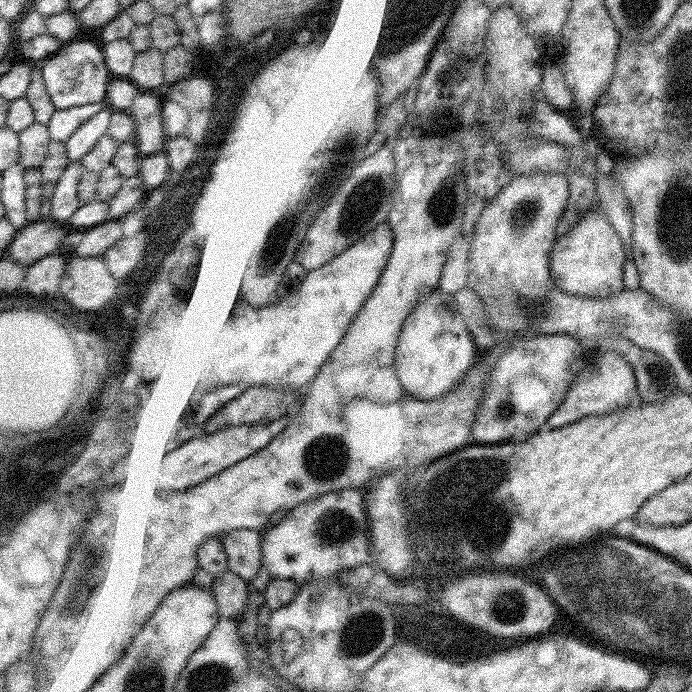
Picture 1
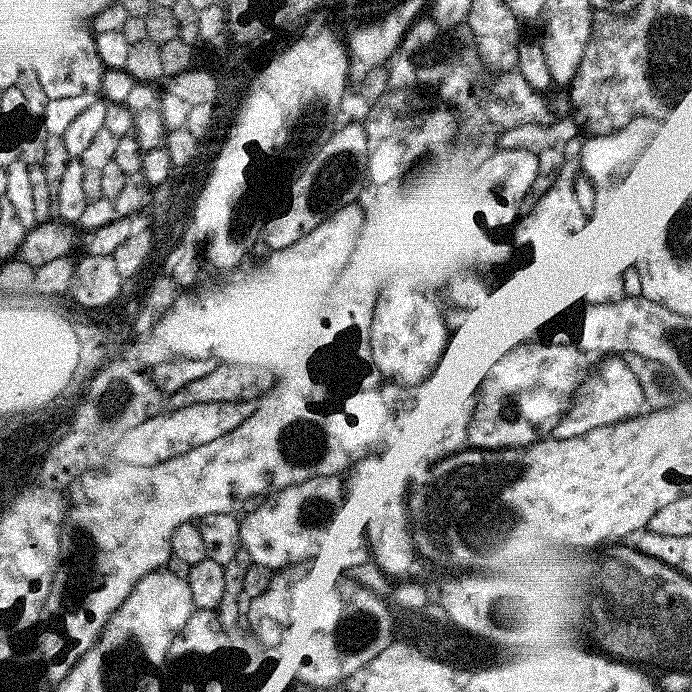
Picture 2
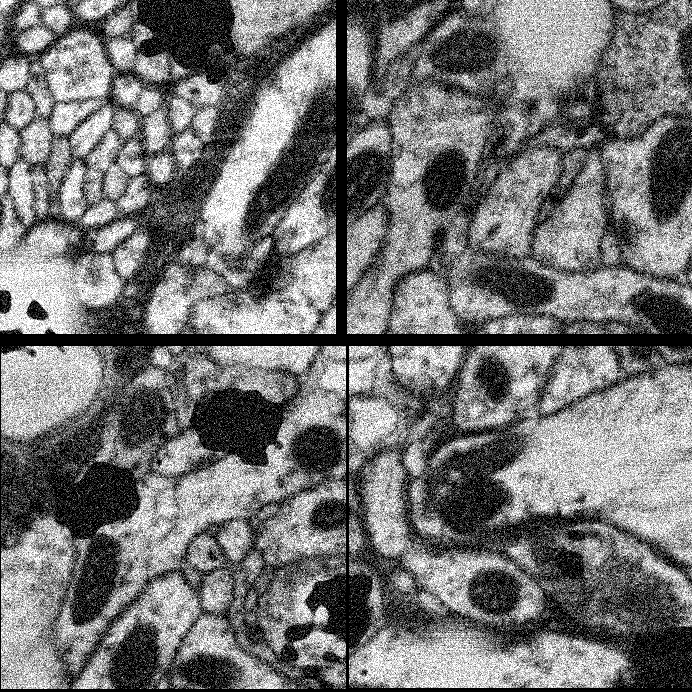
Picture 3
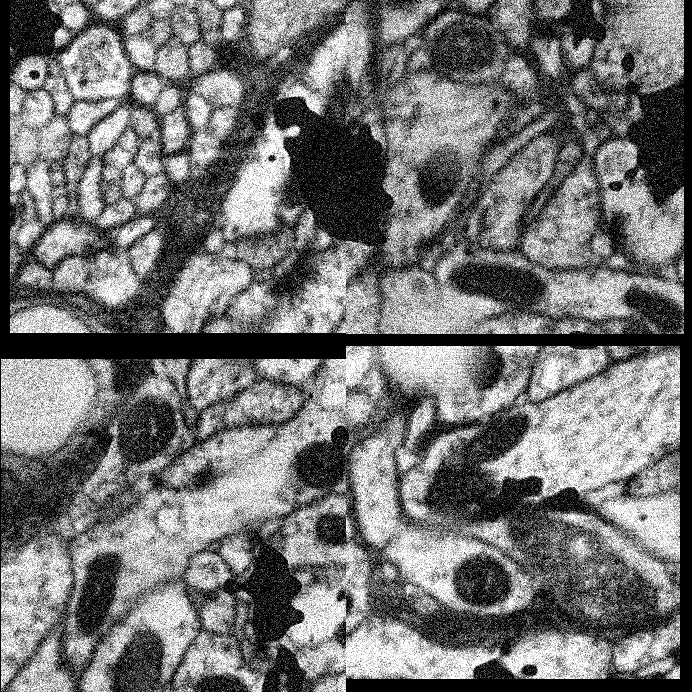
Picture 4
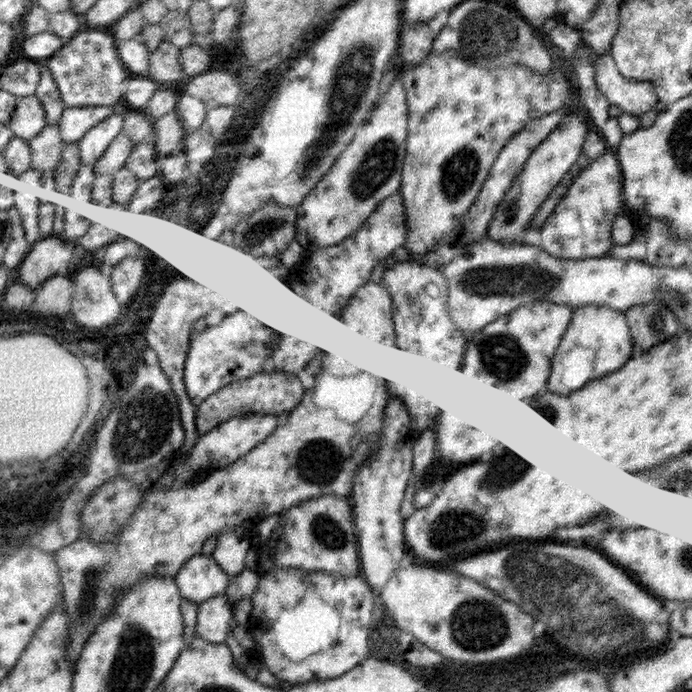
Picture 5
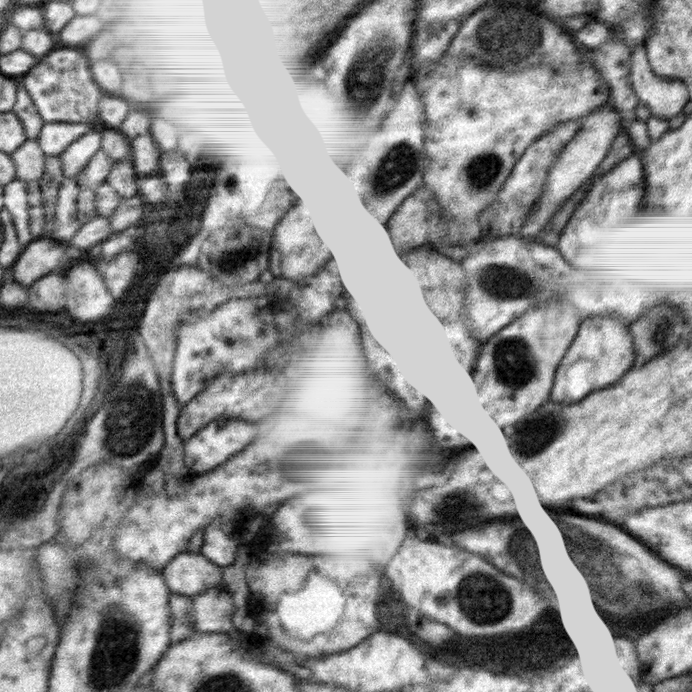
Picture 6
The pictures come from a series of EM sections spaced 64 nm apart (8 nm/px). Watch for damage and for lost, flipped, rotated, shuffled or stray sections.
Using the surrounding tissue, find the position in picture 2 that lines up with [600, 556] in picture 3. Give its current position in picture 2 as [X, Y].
[621, 579]

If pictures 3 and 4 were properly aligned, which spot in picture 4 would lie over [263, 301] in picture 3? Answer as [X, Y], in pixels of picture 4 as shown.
[284, 299]

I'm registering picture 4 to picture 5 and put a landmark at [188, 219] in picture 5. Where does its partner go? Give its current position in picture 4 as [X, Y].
[190, 222]

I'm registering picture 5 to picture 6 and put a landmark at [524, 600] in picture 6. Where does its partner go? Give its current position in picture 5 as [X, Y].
[522, 624]

